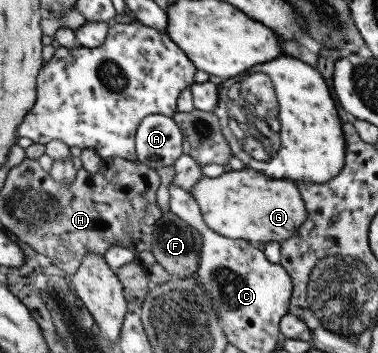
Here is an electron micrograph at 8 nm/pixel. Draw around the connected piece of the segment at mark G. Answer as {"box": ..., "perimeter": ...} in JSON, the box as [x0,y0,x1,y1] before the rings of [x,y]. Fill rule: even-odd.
{"box":[190,168,306,243],"perimeter":[[[252,168],[229,170],[215,178],[202,176],[190,190],[204,224],[220,236],[261,242],[280,243],[292,238],[306,220],[306,210],[293,181],[276,180]]]}

